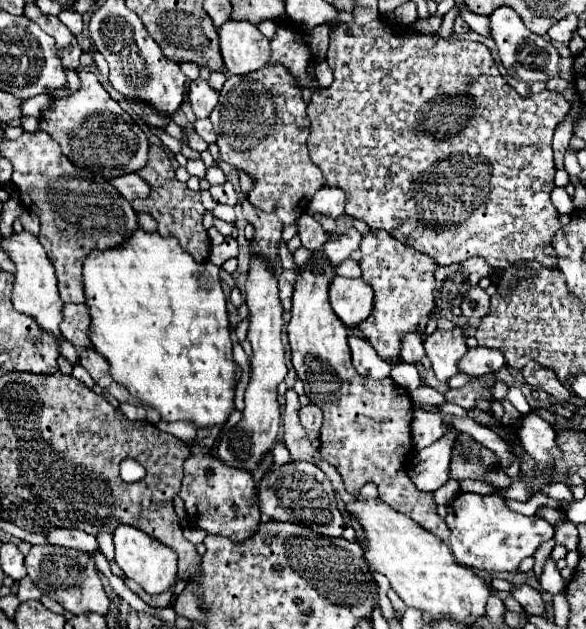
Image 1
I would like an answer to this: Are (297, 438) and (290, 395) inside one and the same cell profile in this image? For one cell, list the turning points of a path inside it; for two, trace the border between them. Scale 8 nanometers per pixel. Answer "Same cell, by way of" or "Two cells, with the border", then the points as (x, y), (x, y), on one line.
Same cell, by way of (290, 417)

